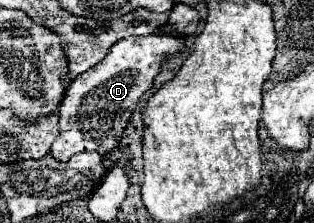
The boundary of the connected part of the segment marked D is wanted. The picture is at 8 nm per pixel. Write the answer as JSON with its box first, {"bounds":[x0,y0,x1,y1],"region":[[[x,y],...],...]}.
{"bounds":[50,35,184,163],"region":[[[130,35],[118,41],[98,65],[80,73],[70,83],[60,107],[60,135],[54,141],[50,155],[66,163],[72,155],[82,151],[98,151],[102,155],[112,151],[118,145],[132,111],[146,91],[150,91],[152,79],[160,71],[160,63],[180,51],[182,45],[184,41],[180,35]]]}

